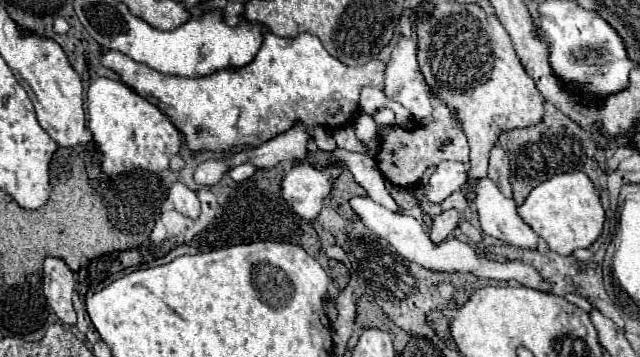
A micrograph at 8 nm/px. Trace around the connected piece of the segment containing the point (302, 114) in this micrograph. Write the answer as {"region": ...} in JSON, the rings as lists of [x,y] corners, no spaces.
{"region":[[[272,32],[264,34],[262,46],[256,54],[256,58],[242,66],[242,68],[224,68],[218,72],[212,72],[208,76],[200,78],[182,78],[182,76],[168,76],[152,70],[146,64],[138,64],[116,50],[102,52],[100,58],[102,66],[114,70],[120,80],[136,90],[142,98],[146,98],[150,104],[156,104],[168,118],[174,122],[174,126],[184,134],[188,142],[190,152],[228,152],[234,146],[260,146],[262,142],[274,138],[280,132],[286,132],[296,120],[302,120],[308,130],[312,132],[314,124],[338,128],[354,120],[358,114],[358,96],[362,86],[376,86],[382,88],[384,80],[384,62],[370,60],[364,66],[350,68],[344,66],[340,60],[332,58],[322,42],[312,34],[300,34],[296,38],[282,38]]]}

